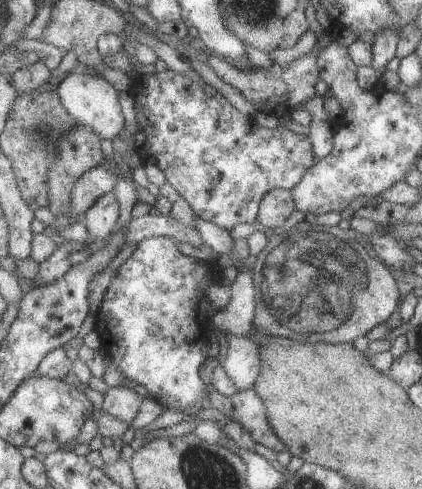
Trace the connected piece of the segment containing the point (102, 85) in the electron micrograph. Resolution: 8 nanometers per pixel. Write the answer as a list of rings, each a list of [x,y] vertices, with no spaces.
[[[74,70],[54,84],[54,87],[61,98],[62,104],[78,121],[78,124],[85,126],[89,130],[93,130],[103,140],[113,141],[119,137],[126,123],[123,110],[121,110],[119,91],[102,75],[93,76],[93,74],[85,74],[83,71]]]

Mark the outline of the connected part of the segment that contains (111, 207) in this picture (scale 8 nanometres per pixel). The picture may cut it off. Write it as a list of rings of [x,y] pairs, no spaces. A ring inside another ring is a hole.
[[[113,191],[99,198],[97,203],[87,210],[85,216],[90,238],[95,242],[107,238],[113,232],[115,224],[119,222],[119,216],[121,216],[119,212],[121,212],[121,206]]]

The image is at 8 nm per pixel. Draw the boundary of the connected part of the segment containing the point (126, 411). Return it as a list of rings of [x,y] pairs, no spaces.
[[[114,387],[104,395],[102,408],[112,416],[121,418],[127,424],[131,424],[139,410],[141,410],[143,398],[126,387]]]

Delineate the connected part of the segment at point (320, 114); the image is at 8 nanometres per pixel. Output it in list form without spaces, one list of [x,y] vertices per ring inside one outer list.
[[[321,92],[316,98],[305,102],[305,108],[309,108],[313,112],[312,122],[309,124],[312,128],[309,136],[312,139],[315,154],[321,159],[330,156],[335,145],[335,126],[333,126],[333,122],[330,122],[323,102],[325,100],[321,96]]]

